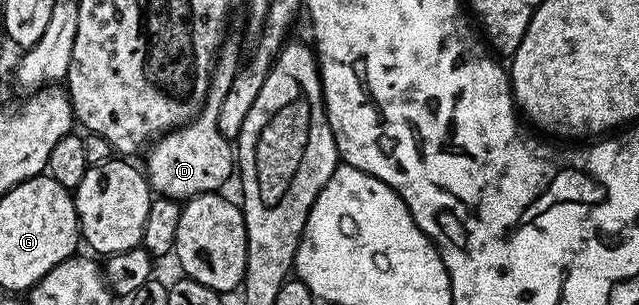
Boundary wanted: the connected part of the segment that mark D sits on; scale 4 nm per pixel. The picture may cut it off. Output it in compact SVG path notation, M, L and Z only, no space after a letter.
M231 40L225 41L216 55L212 80L208 84L208 96L199 114L184 126L177 126L175 130L160 135L147 147L146 177L149 186L159 197L187 200L199 194L210 194L219 191L220 185L231 174L233 177L234 150L229 139L224 138L222 132L218 132L218 108L222 108L226 92L230 92L230 84L241 62L239 44Z

